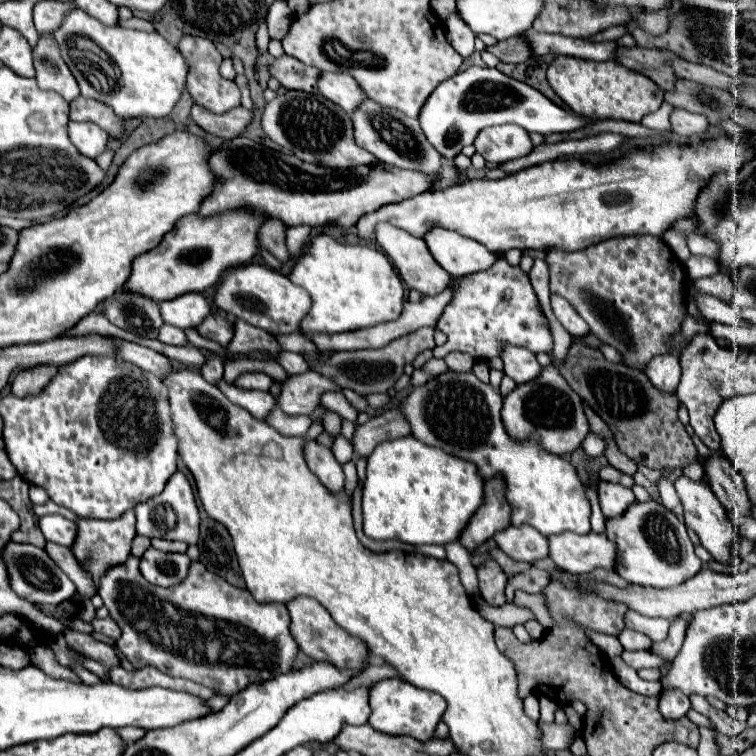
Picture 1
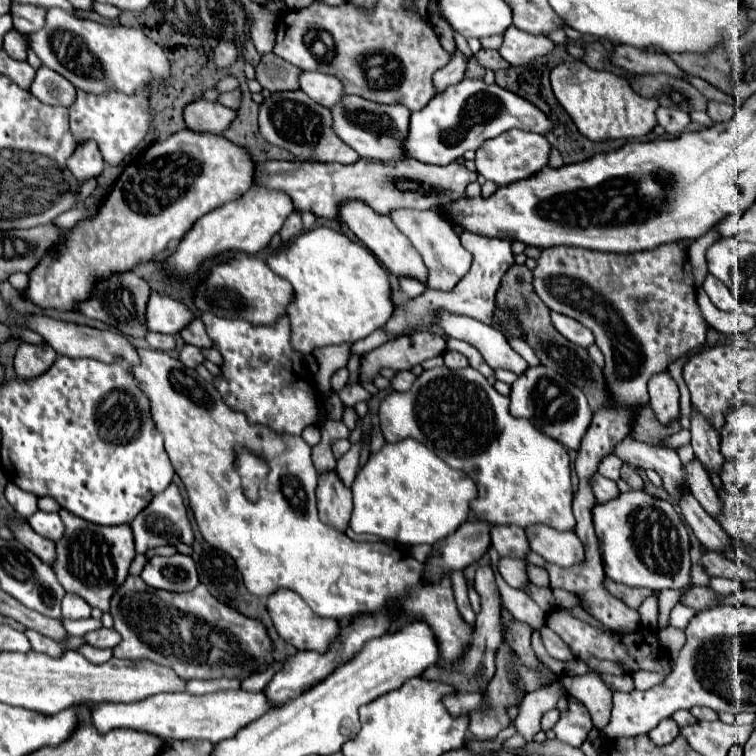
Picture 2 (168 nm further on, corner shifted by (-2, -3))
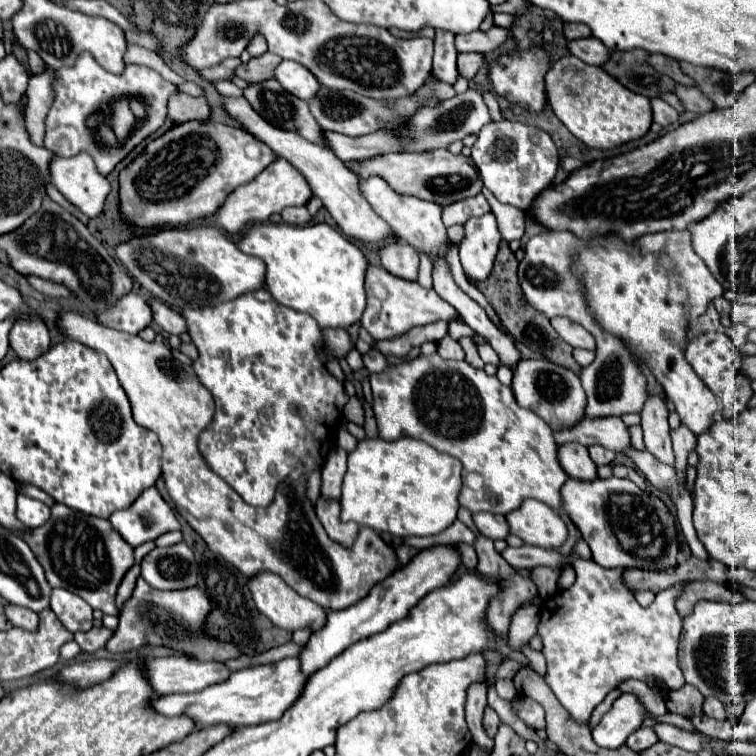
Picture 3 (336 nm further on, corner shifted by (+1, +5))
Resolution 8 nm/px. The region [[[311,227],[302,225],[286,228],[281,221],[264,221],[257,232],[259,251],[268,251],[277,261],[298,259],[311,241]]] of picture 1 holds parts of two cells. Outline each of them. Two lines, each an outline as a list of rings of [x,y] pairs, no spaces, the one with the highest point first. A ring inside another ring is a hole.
[[[264,221],[257,232],[259,251],[268,251],[281,263],[289,260],[289,254],[285,245],[286,226],[281,221]]]
[[[302,225],[292,228],[286,228],[285,245],[292,259],[298,259],[304,253],[311,241],[311,227]]]

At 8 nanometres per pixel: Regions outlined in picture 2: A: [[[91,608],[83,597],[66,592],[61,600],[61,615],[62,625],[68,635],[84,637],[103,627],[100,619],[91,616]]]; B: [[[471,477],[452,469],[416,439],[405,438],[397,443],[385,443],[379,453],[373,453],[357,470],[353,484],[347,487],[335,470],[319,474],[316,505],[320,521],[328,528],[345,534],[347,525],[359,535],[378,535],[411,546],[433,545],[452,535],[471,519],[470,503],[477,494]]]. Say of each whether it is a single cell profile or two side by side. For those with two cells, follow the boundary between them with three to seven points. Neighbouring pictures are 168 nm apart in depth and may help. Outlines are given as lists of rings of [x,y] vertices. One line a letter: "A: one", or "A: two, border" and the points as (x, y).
A: two, border (91, 617), (76, 619), (62, 619)
B: two, border (350, 487), (352, 509), (349, 524)

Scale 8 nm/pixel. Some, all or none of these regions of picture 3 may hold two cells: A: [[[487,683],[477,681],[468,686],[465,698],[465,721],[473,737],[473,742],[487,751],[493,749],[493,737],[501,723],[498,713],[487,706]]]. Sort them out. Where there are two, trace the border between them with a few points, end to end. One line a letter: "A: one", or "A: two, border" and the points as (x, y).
A: two, border (486, 705), (483, 709), (481, 722), (485, 732), (492, 738)

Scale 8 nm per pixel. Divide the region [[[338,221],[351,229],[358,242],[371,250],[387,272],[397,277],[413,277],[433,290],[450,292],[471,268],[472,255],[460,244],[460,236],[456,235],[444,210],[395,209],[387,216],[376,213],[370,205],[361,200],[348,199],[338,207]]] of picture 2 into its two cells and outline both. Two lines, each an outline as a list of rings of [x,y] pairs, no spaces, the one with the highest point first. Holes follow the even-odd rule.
[[[348,199],[338,207],[338,221],[351,229],[358,242],[371,250],[371,253],[383,264],[387,272],[391,272],[397,277],[413,277],[413,279],[426,283],[428,271],[423,264],[423,259],[416,252],[411,241],[408,241],[408,237],[400,233],[395,223],[390,221],[389,216],[376,213],[370,205],[361,200]]]
[[[395,209],[389,212],[390,221],[400,233],[408,237],[423,264],[427,267],[426,284],[433,290],[450,292],[472,265],[472,255],[460,244],[460,236],[453,230],[452,222],[444,210]]]

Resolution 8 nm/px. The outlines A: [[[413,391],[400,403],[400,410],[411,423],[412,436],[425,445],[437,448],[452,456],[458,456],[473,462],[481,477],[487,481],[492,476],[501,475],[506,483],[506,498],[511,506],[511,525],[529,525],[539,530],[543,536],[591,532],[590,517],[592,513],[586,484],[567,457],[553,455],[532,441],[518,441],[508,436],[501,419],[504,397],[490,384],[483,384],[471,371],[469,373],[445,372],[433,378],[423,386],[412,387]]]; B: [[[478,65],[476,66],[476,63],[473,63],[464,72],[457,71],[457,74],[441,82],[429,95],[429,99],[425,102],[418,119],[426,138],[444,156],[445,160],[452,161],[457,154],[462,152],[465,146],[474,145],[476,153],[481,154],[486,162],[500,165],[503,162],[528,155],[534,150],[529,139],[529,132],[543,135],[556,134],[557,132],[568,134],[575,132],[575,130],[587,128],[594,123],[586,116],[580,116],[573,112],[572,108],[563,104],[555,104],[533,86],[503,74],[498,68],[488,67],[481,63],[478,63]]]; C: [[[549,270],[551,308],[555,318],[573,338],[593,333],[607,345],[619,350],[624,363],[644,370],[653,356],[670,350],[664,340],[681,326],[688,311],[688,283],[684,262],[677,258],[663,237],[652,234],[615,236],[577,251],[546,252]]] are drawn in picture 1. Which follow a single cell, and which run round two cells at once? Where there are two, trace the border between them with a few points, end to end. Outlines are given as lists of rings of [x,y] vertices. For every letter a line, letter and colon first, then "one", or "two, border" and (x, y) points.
A: one
B: two, border (528, 132), (516, 123), (504, 121), (501, 124), (483, 127), (476, 134), (474, 144)
C: two, border (552, 293), (561, 294), (570, 303), (587, 324), (590, 332)

